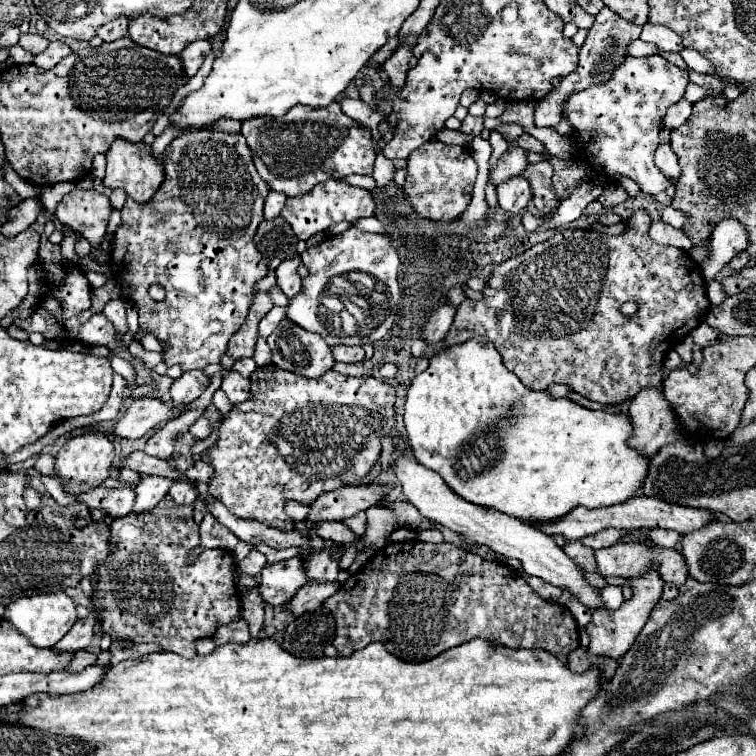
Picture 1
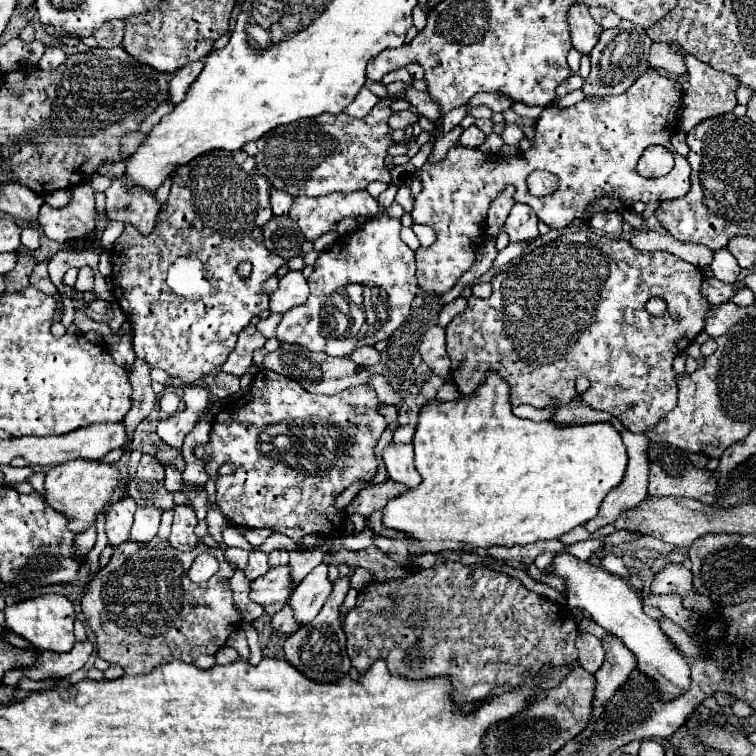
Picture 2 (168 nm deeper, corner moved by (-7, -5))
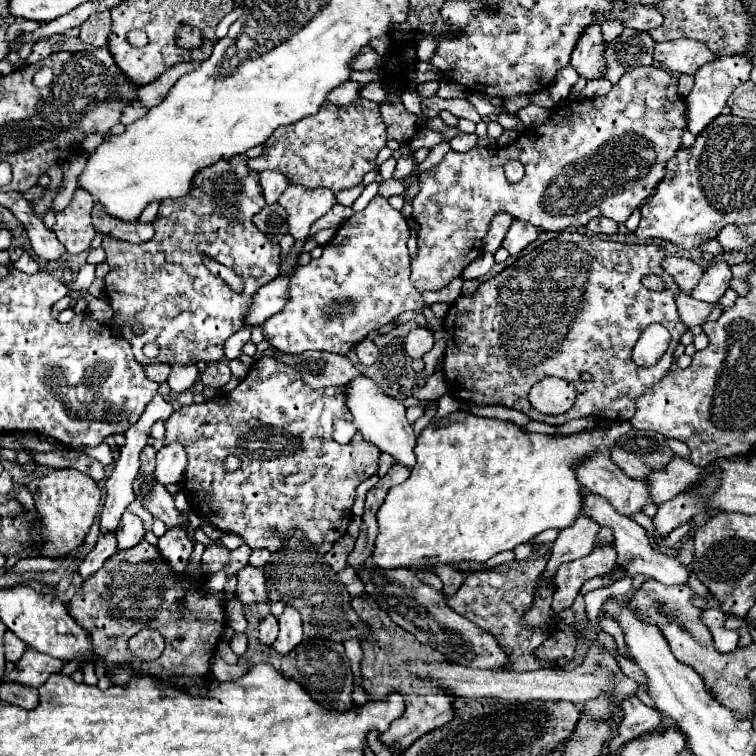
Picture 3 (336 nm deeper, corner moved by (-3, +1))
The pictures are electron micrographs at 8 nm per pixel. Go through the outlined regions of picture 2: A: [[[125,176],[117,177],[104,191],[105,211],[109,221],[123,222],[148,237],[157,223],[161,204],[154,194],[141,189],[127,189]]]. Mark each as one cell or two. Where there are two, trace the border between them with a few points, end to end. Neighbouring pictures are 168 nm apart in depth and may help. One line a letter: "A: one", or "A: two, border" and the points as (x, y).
A: one

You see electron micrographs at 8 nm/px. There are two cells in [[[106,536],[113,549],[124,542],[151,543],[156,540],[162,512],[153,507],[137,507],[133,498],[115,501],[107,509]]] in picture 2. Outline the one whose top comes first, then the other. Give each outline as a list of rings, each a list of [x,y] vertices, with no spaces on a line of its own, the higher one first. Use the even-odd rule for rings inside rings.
[[[131,497],[115,501],[106,509],[105,531],[108,537],[108,544],[113,549],[129,541],[129,530],[132,528],[136,510],[136,502]]]
[[[137,507],[132,528],[129,530],[129,541],[151,543],[156,540],[162,512],[153,507]]]

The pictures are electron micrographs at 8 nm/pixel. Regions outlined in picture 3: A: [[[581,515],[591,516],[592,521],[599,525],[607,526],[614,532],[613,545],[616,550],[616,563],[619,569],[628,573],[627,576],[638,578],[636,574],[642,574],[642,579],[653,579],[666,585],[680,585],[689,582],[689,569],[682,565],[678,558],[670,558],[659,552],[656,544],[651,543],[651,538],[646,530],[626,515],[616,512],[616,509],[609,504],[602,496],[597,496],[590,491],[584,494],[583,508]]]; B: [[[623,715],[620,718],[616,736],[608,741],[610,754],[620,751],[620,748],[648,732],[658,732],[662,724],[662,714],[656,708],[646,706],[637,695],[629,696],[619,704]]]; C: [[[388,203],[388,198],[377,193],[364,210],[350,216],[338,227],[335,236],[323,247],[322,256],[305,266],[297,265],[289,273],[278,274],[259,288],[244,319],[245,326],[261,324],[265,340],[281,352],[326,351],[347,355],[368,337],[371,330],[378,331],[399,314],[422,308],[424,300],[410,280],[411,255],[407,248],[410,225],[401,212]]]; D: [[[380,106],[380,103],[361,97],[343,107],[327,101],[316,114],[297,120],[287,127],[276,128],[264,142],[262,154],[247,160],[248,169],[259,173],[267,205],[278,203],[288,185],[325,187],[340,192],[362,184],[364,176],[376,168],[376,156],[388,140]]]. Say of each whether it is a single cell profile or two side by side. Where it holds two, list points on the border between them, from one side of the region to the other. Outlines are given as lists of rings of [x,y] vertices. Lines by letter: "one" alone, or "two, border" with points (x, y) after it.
A: one
B: one
C: two, border (295, 269), (289, 280), (288, 298), (283, 308), (270, 315), (261, 324)
D: two, border (259, 173), (265, 169), (277, 170), (289, 184)

